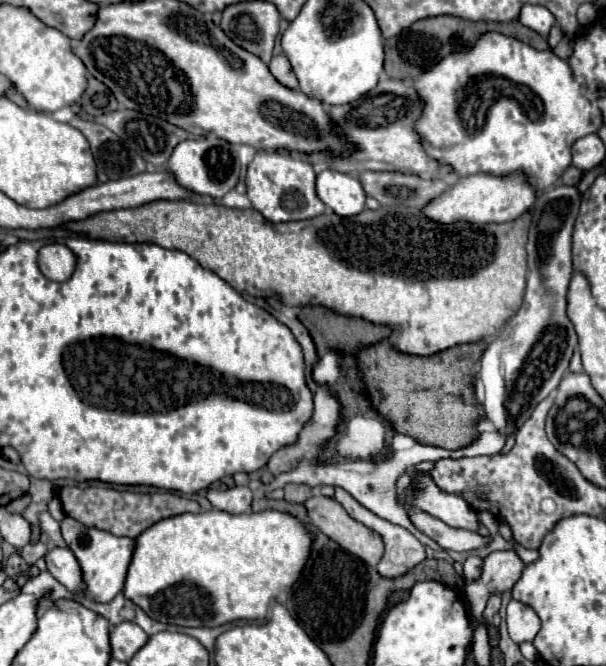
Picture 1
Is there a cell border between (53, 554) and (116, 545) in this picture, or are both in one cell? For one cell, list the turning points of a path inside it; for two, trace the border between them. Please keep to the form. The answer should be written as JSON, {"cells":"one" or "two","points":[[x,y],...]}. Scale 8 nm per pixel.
{"cells":"two","points":[[68,547],[74,553],[74,556],[76,556],[80,563],[80,568],[82,568],[83,579],[85,579],[87,584],[85,595]]}

